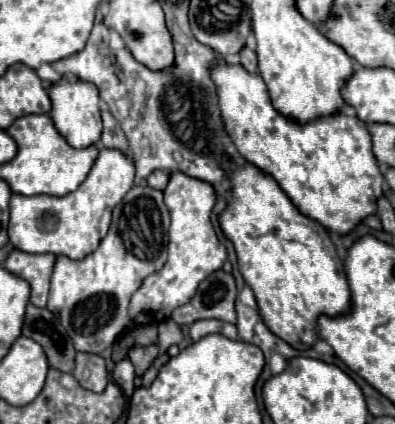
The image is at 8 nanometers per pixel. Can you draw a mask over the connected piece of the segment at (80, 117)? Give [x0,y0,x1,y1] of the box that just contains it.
[48,78,102,148]

